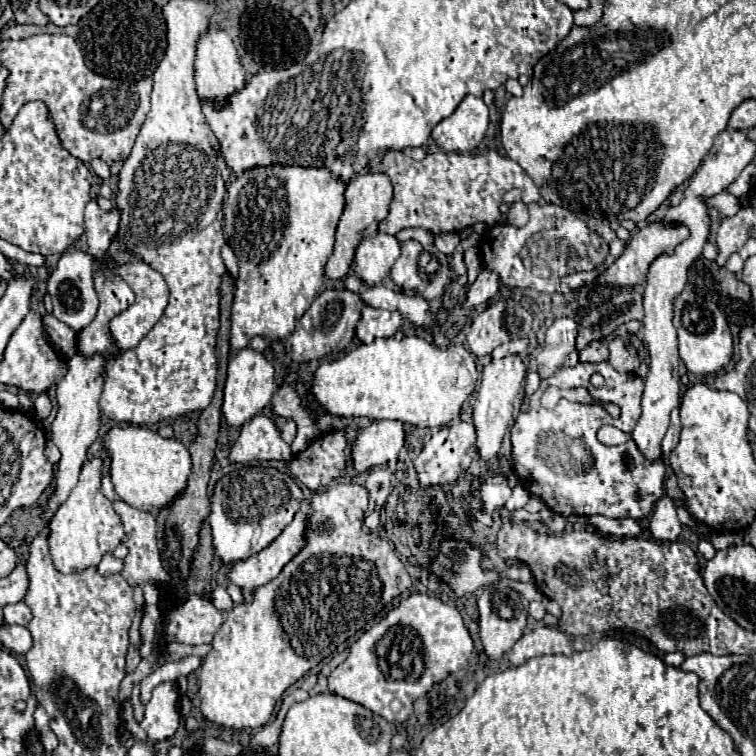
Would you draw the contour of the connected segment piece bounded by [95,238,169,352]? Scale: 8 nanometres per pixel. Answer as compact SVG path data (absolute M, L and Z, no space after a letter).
M113 238L113 240L111 240L109 248L105 250L105 254L95 260L95 268L97 268L99 264L111 264L113 270L115 270L115 274L121 276L121 278L129 284L129 288L135 292L135 296L137 296L137 300L135 300L133 306L129 306L129 308L127 308L125 312L121 312L121 314L113 316L113 318L109 320L109 324L107 324L109 334L113 336L113 344L119 348L119 352L125 352L125 350L135 348L135 346L141 342L141 338L143 338L143 336L155 326L155 322L161 318L161 314L163 314L163 310L165 310L165 306L167 306L169 290L167 290L167 284L165 284L163 276L161 276L157 270L153 270L145 260L141 260L139 256L135 256L133 252L129 252L127 248L123 248L123 244L121 244L119 238Z

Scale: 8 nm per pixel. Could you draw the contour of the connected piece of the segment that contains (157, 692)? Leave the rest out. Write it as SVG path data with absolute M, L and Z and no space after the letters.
M165 682L153 690L153 698L149 700L145 708L145 718L141 722L141 728L145 728L149 742L167 740L175 734L181 720L177 702L179 692L175 690L173 684Z

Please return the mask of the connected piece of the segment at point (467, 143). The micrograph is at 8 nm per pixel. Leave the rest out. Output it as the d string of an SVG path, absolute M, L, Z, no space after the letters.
M465 96L457 110L433 128L431 138L445 152L469 152L483 140L487 126L489 110L485 102L477 96Z

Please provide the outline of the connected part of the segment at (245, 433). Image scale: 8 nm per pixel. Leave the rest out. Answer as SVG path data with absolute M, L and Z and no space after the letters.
M255 416L247 422L233 444L229 460L235 464L245 464L251 460L289 460L291 450L279 436L275 422L269 416Z

